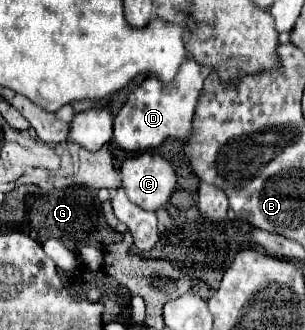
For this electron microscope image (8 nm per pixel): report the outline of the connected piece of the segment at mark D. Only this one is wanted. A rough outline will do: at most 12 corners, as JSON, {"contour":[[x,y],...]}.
{"contour":[[193,59],[163,87],[145,79],[121,107],[125,151],[185,139],[209,75]]}

